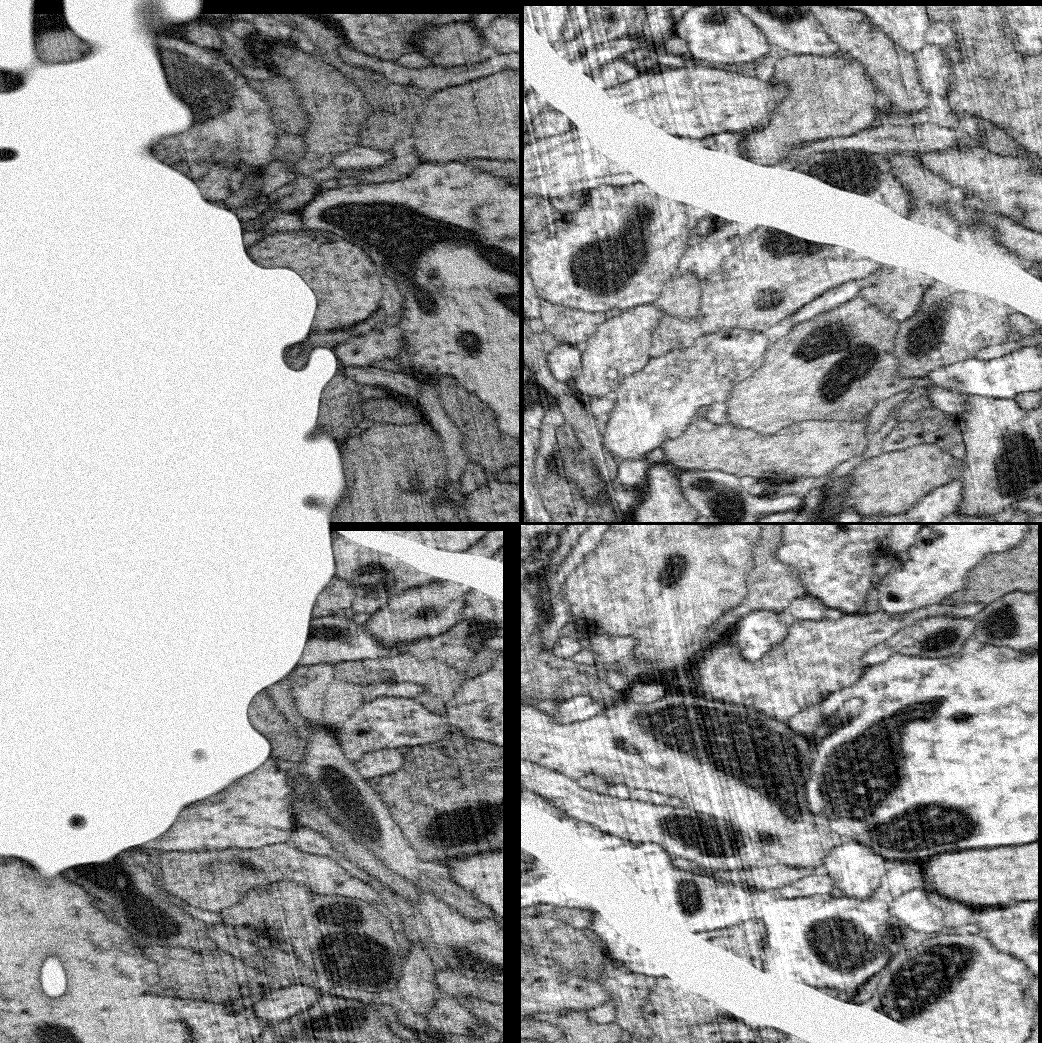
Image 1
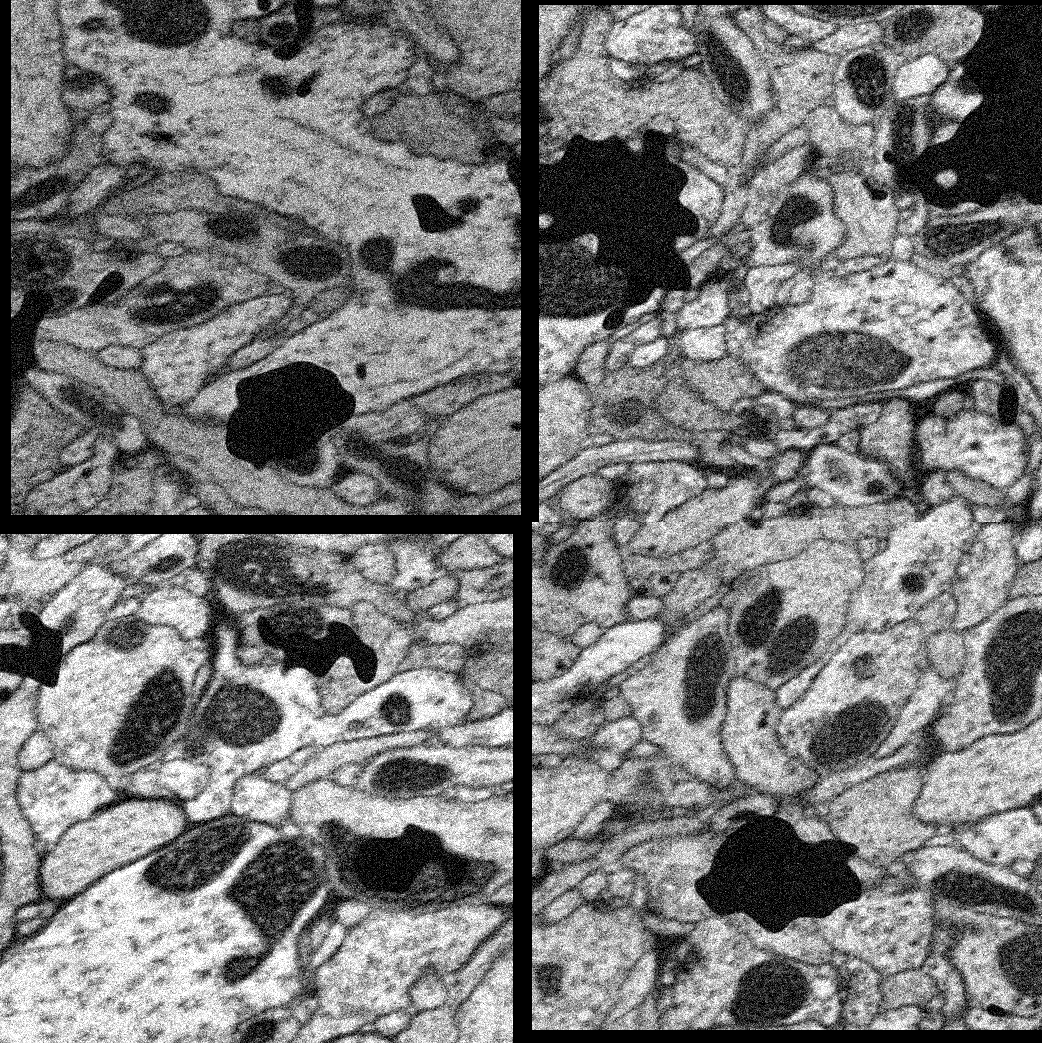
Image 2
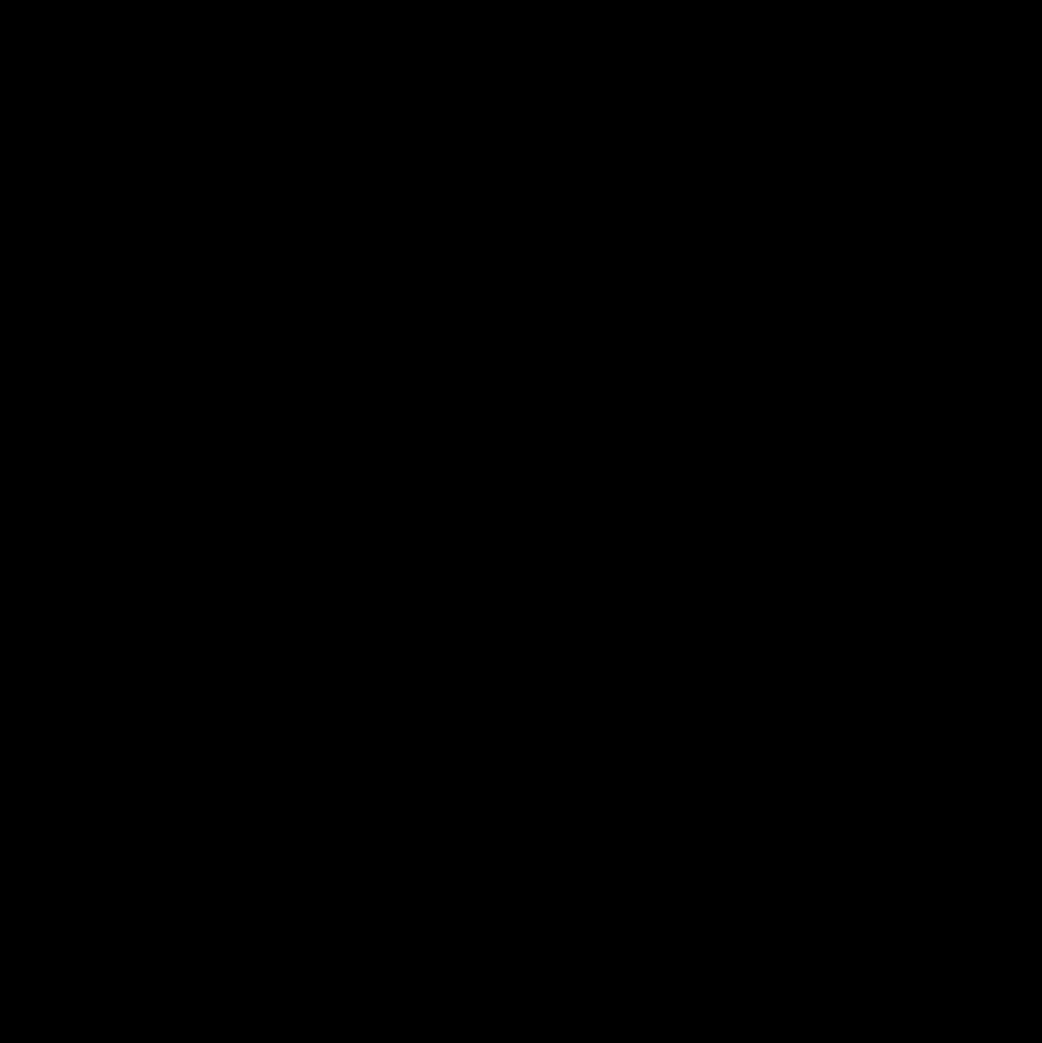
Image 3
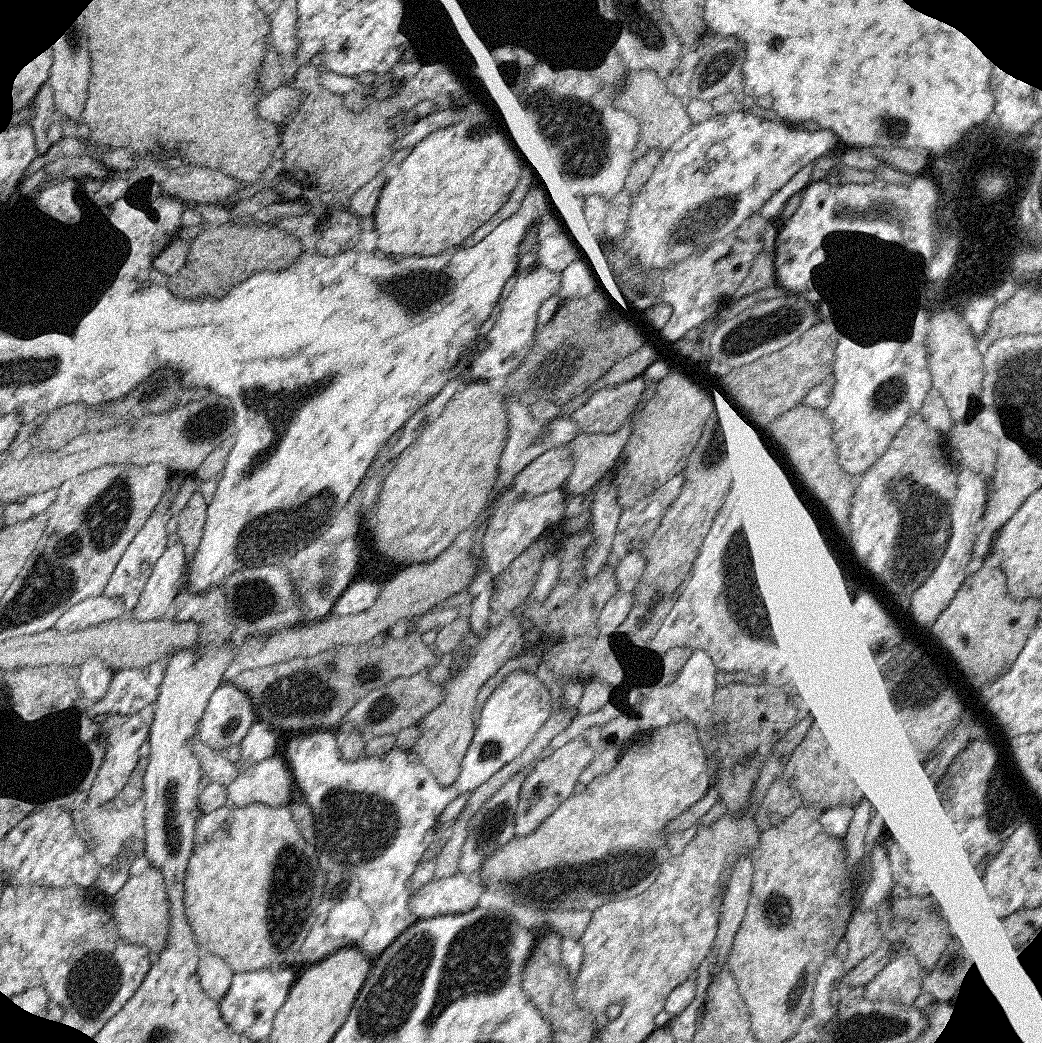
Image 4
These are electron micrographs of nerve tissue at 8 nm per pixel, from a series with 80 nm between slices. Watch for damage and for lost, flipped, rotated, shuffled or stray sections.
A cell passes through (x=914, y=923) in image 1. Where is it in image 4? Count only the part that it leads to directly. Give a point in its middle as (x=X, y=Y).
(x=350, y=919)

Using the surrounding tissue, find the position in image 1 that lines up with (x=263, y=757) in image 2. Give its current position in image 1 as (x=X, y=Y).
(x=838, y=900)

